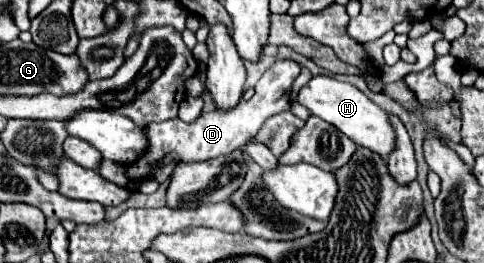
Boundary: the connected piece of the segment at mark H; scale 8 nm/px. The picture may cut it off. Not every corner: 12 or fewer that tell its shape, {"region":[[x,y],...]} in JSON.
{"region":[[313,76],[297,102],[389,156],[391,122],[359,88]]}

